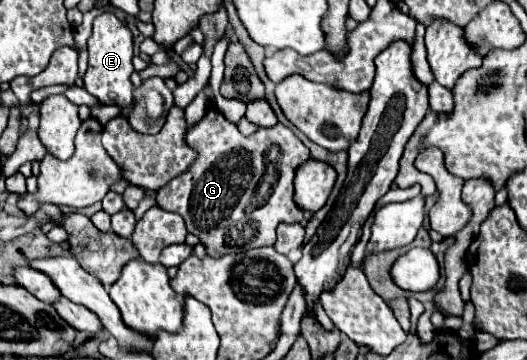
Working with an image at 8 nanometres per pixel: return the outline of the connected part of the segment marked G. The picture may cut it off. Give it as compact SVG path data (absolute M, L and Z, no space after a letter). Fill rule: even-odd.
M210 106L206 114L188 130L188 144L198 150L196 162L182 176L170 180L156 194L156 202L162 210L176 212L184 218L188 232L196 234L210 256L240 254L250 248L272 246L276 240L276 228L280 222L302 222L304 210L294 204L294 172L300 164L310 160L310 150L292 134L284 124L274 128L256 128L250 136L240 136L238 126L230 122L218 108Z

